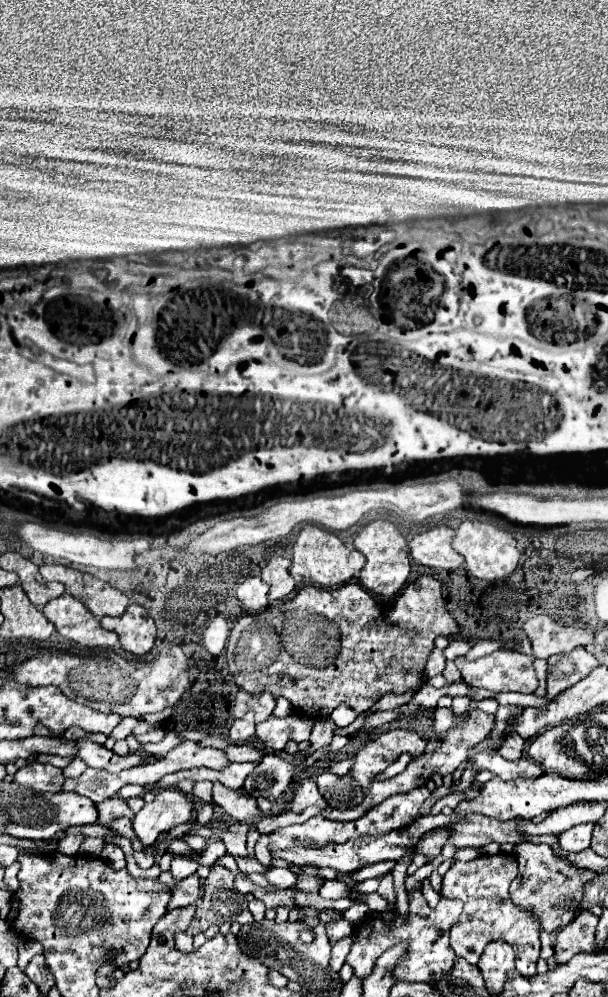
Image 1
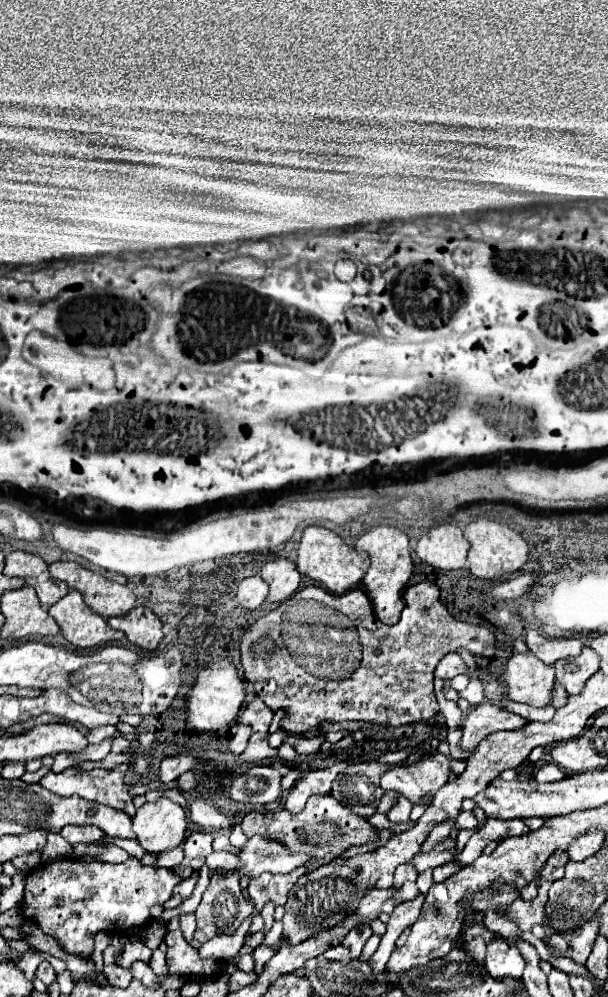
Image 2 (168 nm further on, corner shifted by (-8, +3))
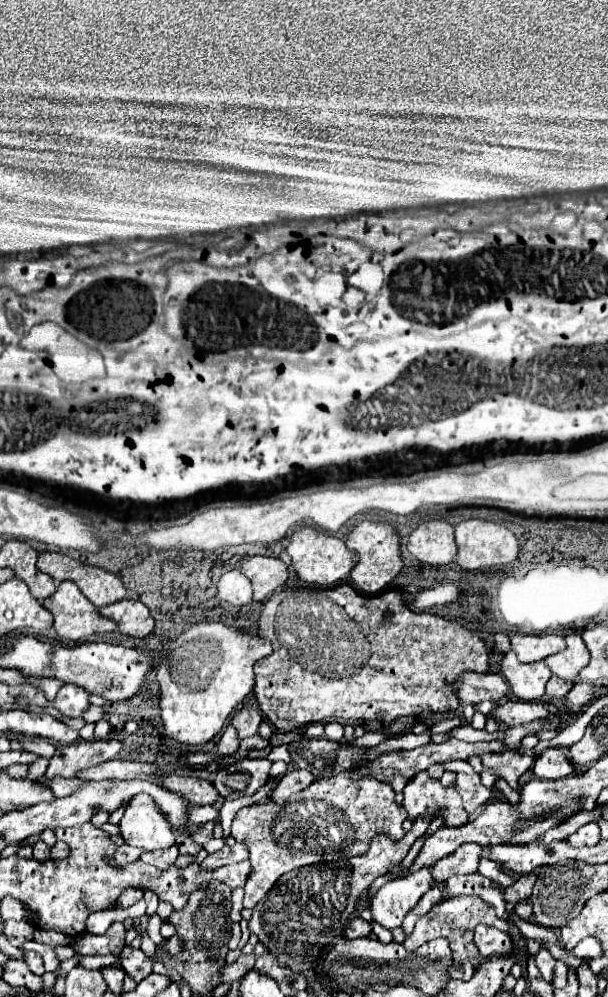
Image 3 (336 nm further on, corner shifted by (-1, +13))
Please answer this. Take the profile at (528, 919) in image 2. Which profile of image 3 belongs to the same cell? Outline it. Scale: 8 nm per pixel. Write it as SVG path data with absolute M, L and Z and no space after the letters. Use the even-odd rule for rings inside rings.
M459 895L459 897L453 897L453 899L447 899L443 901L439 907L433 907L433 911L429 911L429 915L425 915L425 919L417 921L413 933L405 939L405 947L407 949L417 949L421 947L423 943L431 941L431 939L437 939L437 937L443 937L449 941L451 949L453 949L453 967L449 969L451 973L451 979L461 979L461 981L469 981L477 967L481 965L482 957L480 956L479 950L473 941L473 929L477 923L485 923L485 925L493 925L501 931L509 931L509 923L501 917L495 915L495 909L485 903L481 897L477 895Z

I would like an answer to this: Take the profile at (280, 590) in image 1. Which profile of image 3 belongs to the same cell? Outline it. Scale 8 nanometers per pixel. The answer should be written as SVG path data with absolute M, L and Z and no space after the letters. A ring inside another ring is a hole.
M255 555L241 565L241 571L253 583L253 601L263 601L283 587L289 577L287 565L277 557Z

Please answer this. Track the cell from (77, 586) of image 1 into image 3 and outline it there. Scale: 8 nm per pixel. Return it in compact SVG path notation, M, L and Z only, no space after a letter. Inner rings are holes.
M41 553L37 567L55 581L73 581L97 609L117 603L127 595L127 589L117 575L71 559L69 555Z

